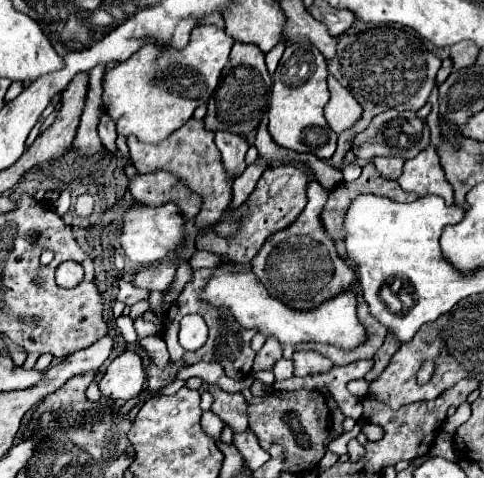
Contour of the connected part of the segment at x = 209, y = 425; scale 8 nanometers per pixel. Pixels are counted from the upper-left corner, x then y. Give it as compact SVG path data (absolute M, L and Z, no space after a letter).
M204 411L204 413L202 413L200 425L202 425L204 433L208 433L208 435L210 435L210 437L214 437L214 439L218 439L218 437L220 437L222 427L224 427L224 423L222 423L222 421L218 419L218 415L216 415L216 413L212 413L212 411Z

